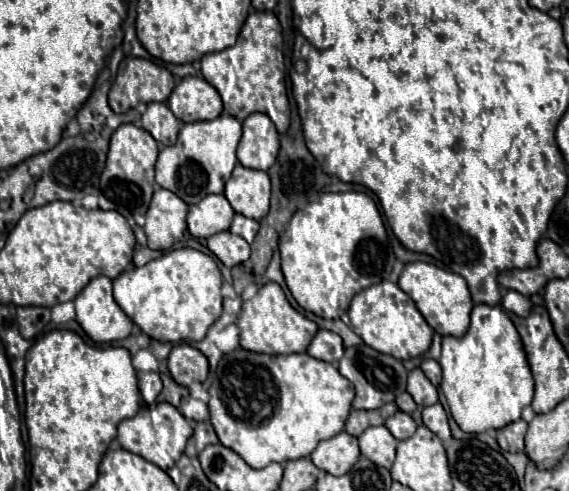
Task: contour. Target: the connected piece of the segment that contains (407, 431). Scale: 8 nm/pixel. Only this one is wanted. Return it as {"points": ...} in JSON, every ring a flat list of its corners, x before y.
{"points":[[404,412,392,414,384,426,392,432,396,440,408,440,416,432,416,422,412,420,410,414,404,414]]}

